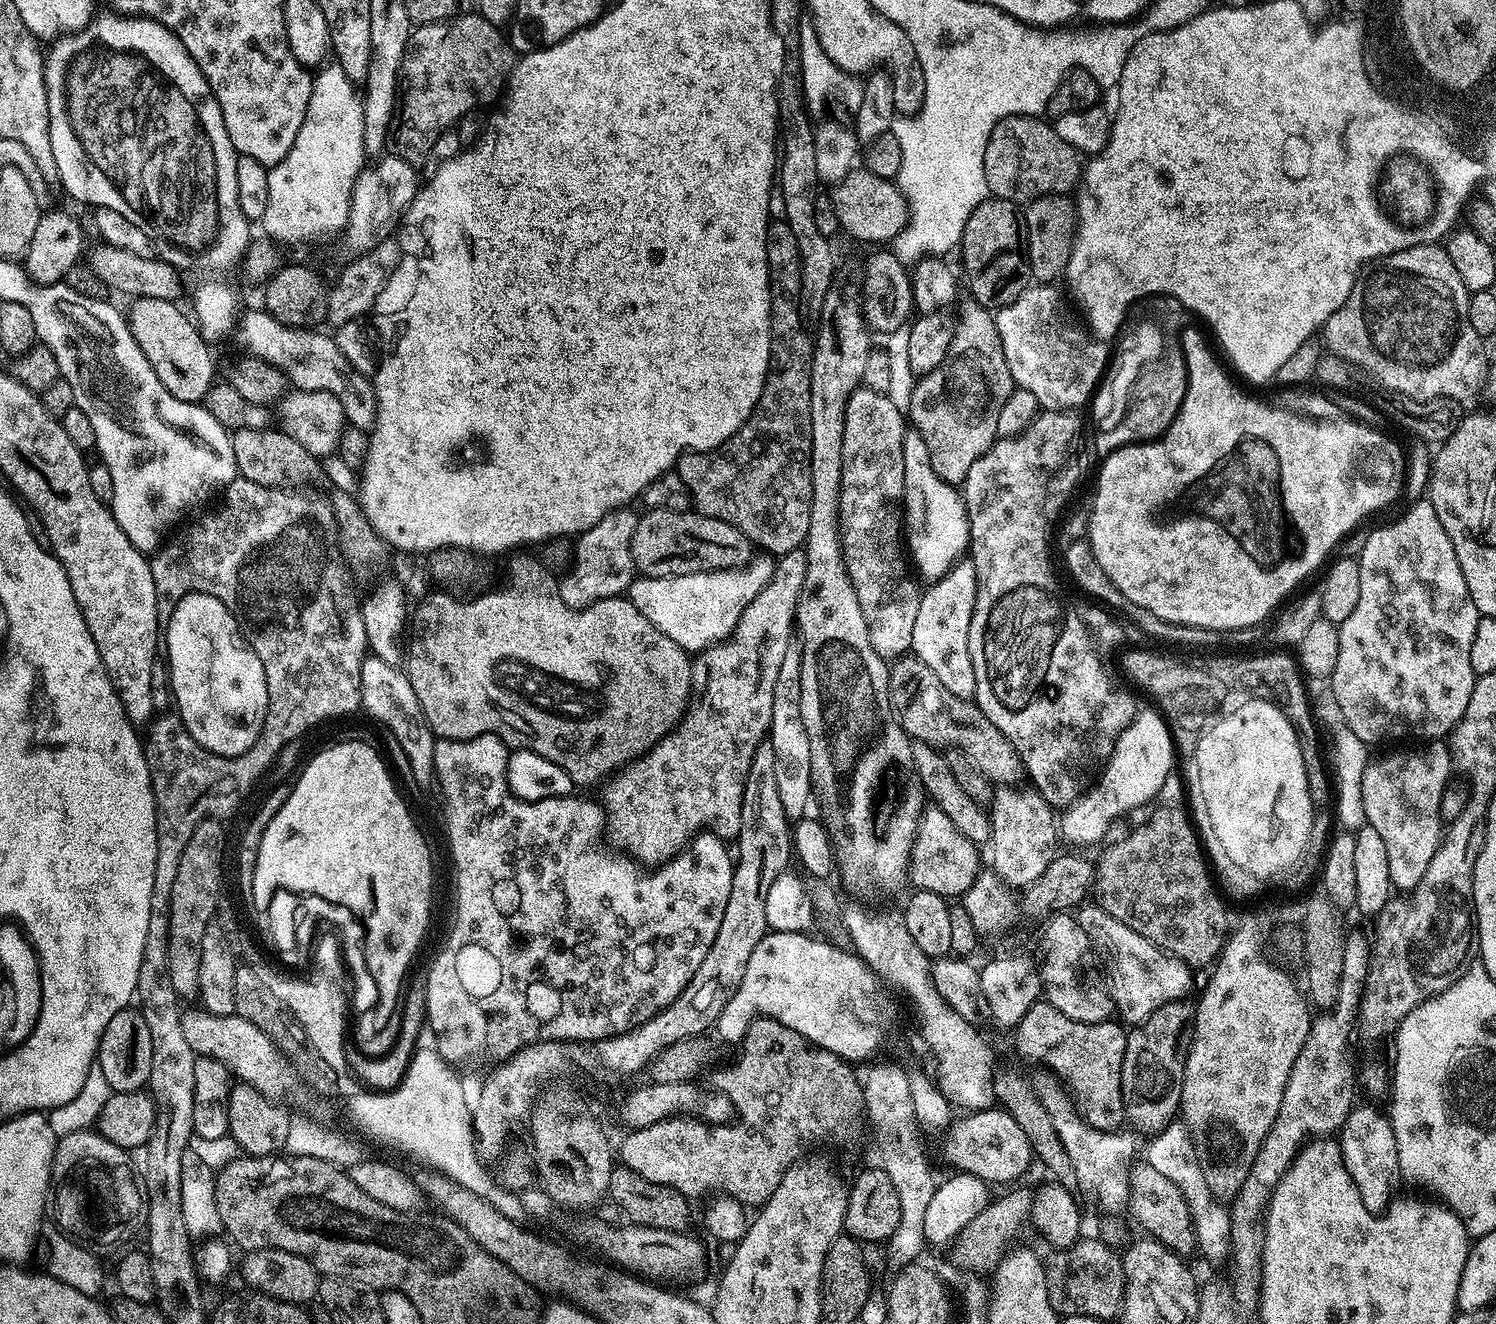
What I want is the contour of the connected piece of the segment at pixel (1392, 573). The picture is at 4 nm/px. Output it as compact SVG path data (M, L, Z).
M1420 498L1417 504L1408 508L1405 516L1397 518L1393 524L1384 524L1381 528L1372 528L1368 533L1366 546L1358 557L1360 562L1360 584L1358 603L1350 618L1338 625L1340 629L1338 640L1338 666L1334 666L1330 677L1332 696L1337 709L1342 714L1345 724L1362 738L1369 746L1384 744L1387 740L1424 740L1420 742L1440 742L1451 737L1460 719L1466 714L1466 706L1470 706L1470 694L1474 694L1477 674L1474 666L1470 666L1470 646L1474 643L1474 630L1478 630L1480 611L1468 593L1466 578L1462 578L1462 566L1458 566L1458 554L1454 554L1454 542L1450 542L1450 534L1442 530L1442 522L1438 522L1438 514L1434 514L1434 506L1427 498Z

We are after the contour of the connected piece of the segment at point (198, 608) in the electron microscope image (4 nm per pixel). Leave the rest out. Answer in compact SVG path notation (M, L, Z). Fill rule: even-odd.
M191 592L184 595L179 600L178 606L175 607L174 614L170 618L170 626L164 630L164 647L168 650L168 658L166 664L169 669L169 687L171 697L180 720L186 726L186 730L191 737L204 749L210 753L226 758L236 757L251 748L255 740L260 736L261 726L264 725L265 715L268 713L269 692L266 690L265 670L262 668L261 659L254 654L254 650L246 641L240 632L240 627L233 615L226 610L226 606L218 598L214 598L210 594L202 594L201 592Z

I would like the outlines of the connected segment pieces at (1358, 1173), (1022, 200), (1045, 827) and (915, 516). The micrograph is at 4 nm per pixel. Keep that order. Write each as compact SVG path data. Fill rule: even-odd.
M1370 1105L1353 1107L1340 1127L1338 1133L1340 1153L1344 1159L1344 1168L1350 1174L1354 1186L1358 1186L1358 1194L1362 1202L1373 1210L1383 1210L1392 1203L1396 1192L1396 1180L1401 1179L1398 1162L1398 1142L1394 1138L1392 1121L1383 1111Z
M1008 116L998 122L984 155L984 177L989 193L997 200L1009 200L1017 206L1027 206L1043 196L1075 193L1085 167L1080 151L1070 146L1070 142L1062 142L1047 119L1035 116Z
M1000 786L993 791L990 805L992 817L992 862L990 868L1014 890L1024 890L1036 883L1058 855L1058 816L1052 805L1031 786Z
M932 466L912 468L912 496L904 496L904 534L907 555L928 582L941 580L969 549L968 512L961 493L940 480Z

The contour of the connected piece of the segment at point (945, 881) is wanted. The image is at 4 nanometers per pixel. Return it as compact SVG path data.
M935 806L925 807L920 814L908 862L908 880L913 884L911 887L945 898L962 897L964 892L970 890L978 873L976 852L978 852L977 845L972 844L970 838L966 838L966 834L962 834L958 826L950 822L950 818L946 818L942 810L938 810Z

